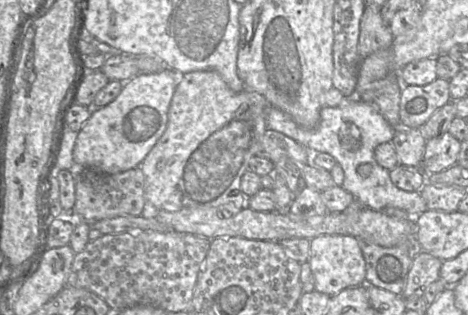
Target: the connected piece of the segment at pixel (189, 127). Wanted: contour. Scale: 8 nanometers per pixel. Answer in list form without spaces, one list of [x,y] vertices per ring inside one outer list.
[[[214,70],[192,71],[182,75],[170,102],[167,127],[163,135],[139,165],[145,177],[145,198],[148,204],[148,210],[177,211],[182,208],[218,207],[221,210],[237,212],[247,207],[250,196],[246,195],[241,190],[241,177],[247,171],[250,159],[256,155],[261,139],[267,130],[267,114],[269,112],[269,107],[272,106],[266,98],[257,92],[247,89],[241,92],[235,92],[230,89],[219,73]]]

